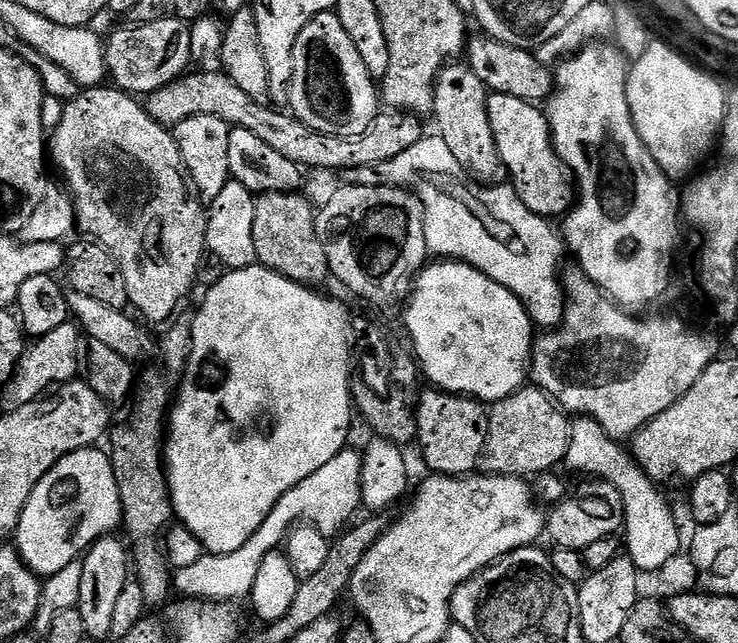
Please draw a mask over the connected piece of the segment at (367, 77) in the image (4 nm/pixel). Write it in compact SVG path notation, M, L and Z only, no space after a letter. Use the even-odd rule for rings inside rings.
M335 11L323 12L314 17L298 34L298 42L294 42L292 55L292 84L288 88L288 104L291 115L297 116L306 126L331 136L357 136L362 134L374 122L378 115L378 84L372 79L370 70L366 70L366 62L358 55L358 46L350 42L350 34L342 27Z

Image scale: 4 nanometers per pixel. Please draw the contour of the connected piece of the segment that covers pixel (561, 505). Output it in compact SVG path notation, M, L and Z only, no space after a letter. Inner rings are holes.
M589 479L573 496L572 493L565 495L553 508L556 509L546 516L546 536L553 540L552 544L557 549L569 548L570 551L583 553L586 546L607 536L616 536L624 526L622 494L604 480Z

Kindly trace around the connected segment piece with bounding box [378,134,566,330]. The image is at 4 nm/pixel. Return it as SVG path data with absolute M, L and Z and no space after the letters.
M428 134L410 150L390 158L390 162L381 164L378 169L379 179L393 186L407 186L416 193L424 207L424 233L429 253L436 258L459 260L461 264L474 266L494 282L506 286L524 303L524 309L533 325L540 330L555 330L564 320L566 297L562 283L560 259L566 256L566 245L561 233L551 228L545 217L534 214L516 196L516 189L507 183L500 182L495 186L485 186L477 182L454 158L450 146L439 134Z

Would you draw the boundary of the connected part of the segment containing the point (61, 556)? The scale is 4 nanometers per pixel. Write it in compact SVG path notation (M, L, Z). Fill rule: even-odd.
M96 446L83 448L60 459L38 482L20 515L19 526L14 533L14 546L32 572L42 578L51 578L65 573L65 569L101 537L113 535L123 525L123 518L121 495L109 453Z

